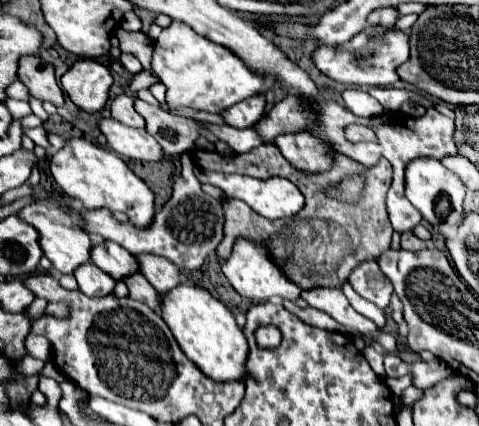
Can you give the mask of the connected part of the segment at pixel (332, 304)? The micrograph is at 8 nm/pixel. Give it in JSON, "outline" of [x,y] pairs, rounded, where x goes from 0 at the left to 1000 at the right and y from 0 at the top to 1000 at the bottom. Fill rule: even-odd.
{"outline":[[[645,678],[645,683],[633,683],[628,697],[649,721],[687,735],[704,758],[729,768],[733,782],[766,786],[766,782],[787,777],[787,763],[779,763],[779,754],[770,754],[766,744],[745,735],[729,716],[729,707],[712,678]]]}

